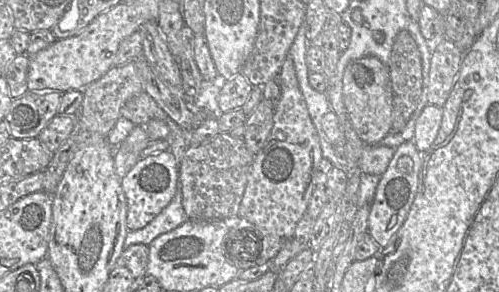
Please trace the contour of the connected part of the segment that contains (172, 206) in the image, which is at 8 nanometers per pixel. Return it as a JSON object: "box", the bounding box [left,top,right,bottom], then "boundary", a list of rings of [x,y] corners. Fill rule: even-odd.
{"box":[125,182,188,247],"boundary":[[[180,182],[176,195],[172,201],[144,228],[129,230],[125,238],[125,247],[133,244],[149,246],[158,236],[170,232],[188,221],[182,204],[182,192]]]}

